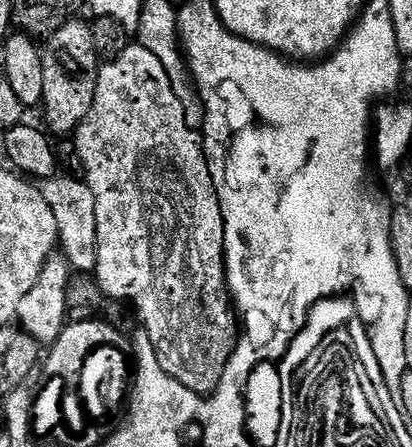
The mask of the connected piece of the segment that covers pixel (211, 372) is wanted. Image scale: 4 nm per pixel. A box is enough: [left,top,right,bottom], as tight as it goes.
[77,45,240,395]

